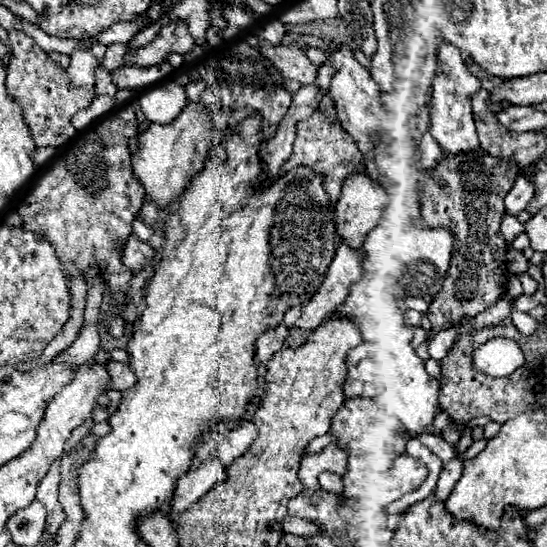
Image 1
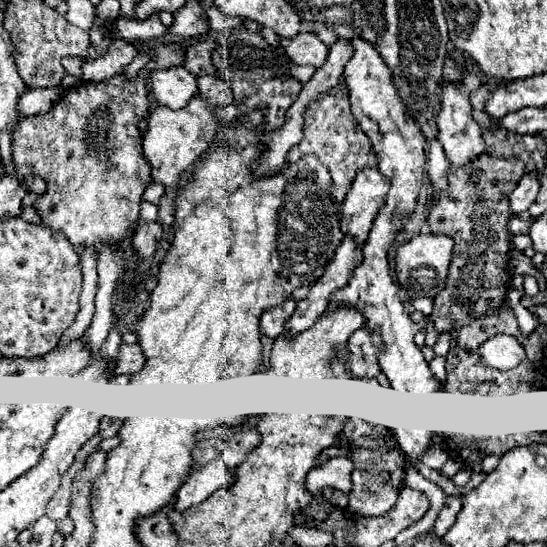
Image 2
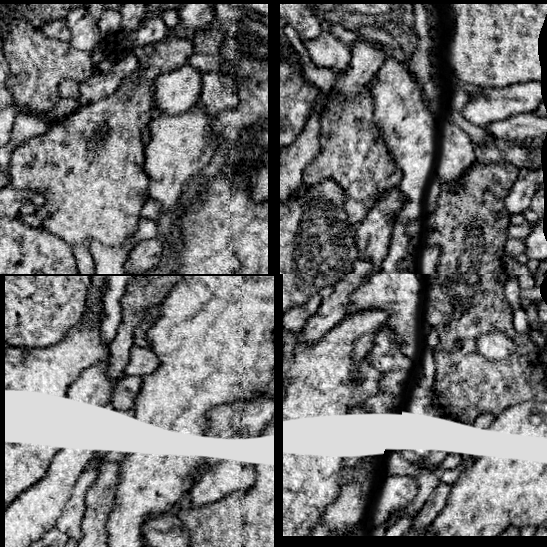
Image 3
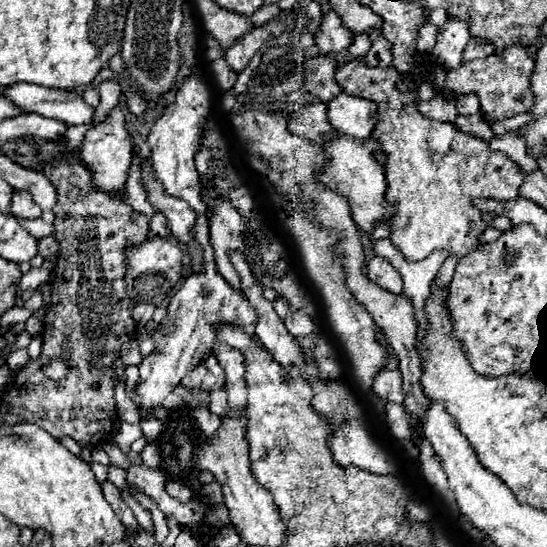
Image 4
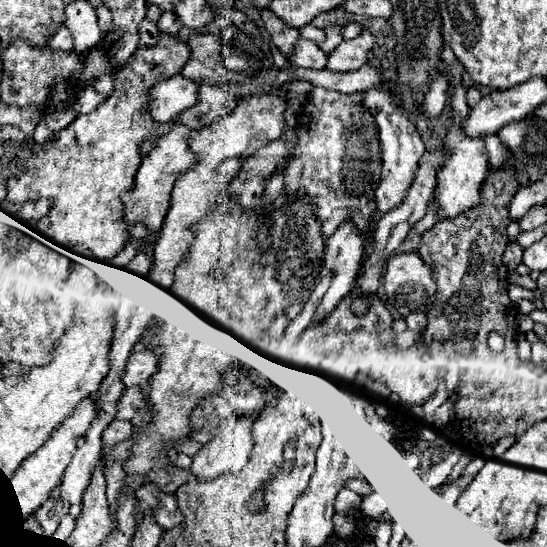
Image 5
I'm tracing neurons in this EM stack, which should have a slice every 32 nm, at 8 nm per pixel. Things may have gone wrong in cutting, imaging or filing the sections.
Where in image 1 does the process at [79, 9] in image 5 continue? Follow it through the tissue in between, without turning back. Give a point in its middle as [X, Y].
[81, 73]

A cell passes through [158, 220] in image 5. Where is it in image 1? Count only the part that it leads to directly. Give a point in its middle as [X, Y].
[169, 157]

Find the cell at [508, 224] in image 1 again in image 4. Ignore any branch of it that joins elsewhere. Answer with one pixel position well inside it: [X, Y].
[34, 227]

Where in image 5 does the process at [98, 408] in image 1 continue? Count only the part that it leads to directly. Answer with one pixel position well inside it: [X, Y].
[132, 407]

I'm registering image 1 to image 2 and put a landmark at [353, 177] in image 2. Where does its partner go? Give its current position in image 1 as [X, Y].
[343, 189]

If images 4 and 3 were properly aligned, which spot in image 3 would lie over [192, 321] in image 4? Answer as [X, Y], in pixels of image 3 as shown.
[404, 311]

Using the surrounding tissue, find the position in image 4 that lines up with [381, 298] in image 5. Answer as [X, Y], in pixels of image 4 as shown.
[184, 285]

